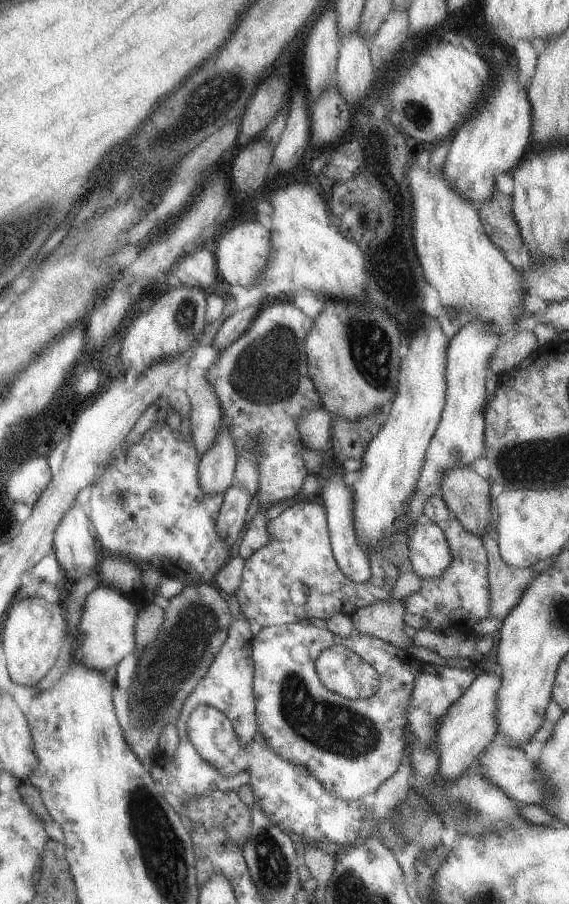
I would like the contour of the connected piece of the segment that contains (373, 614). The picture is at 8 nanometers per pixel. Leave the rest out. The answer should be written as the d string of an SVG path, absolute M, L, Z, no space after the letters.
M391 596L378 603L364 606L352 613L350 621L352 634L379 639L393 646L410 646L408 636L403 632L404 604Z

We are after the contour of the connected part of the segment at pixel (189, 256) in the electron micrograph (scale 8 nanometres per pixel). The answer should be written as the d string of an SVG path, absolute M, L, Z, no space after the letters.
M201 246L195 252L184 254L170 268L181 285L197 287L203 292L213 292L217 282L216 262L213 252Z

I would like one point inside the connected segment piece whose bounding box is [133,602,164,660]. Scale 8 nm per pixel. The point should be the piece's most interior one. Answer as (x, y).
(148, 620)

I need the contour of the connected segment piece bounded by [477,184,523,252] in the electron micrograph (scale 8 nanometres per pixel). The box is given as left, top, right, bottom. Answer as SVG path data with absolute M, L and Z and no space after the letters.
M494 184L491 198L477 210L487 238L503 252L519 252L523 241L511 210L509 195L500 193Z

